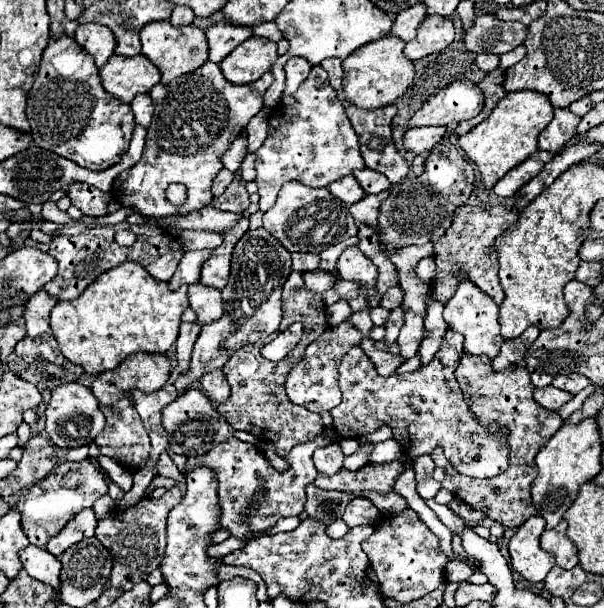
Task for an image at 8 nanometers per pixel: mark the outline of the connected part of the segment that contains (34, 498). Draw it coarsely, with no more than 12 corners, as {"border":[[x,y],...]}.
{"border":[[90,460],[60,462],[16,508],[30,544],[46,546],[106,494]]}

